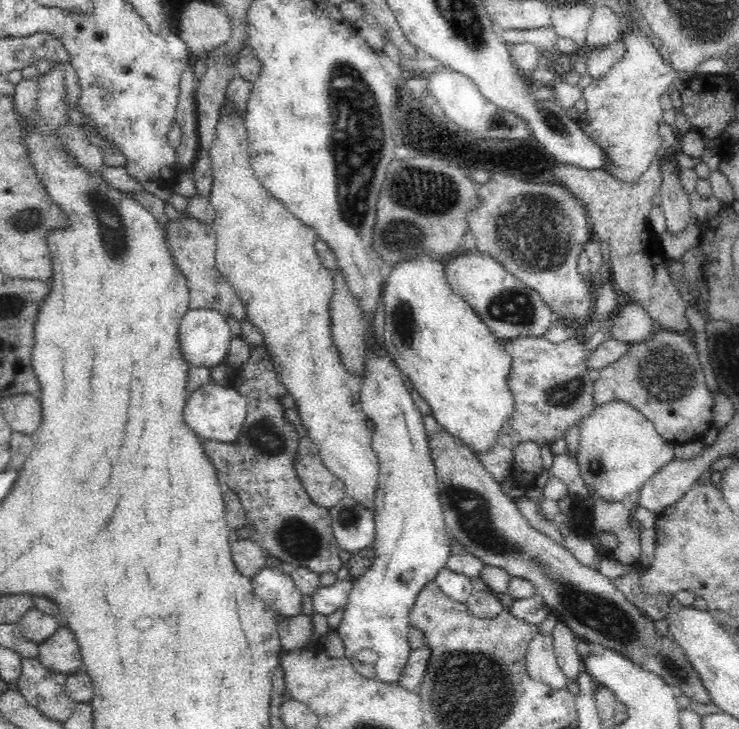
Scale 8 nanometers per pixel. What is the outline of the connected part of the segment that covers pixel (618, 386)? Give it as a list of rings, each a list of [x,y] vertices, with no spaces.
[[[658,330],[650,334],[644,342],[630,344],[634,346],[628,356],[624,356],[620,362],[600,368],[600,378],[594,382],[594,402],[598,406],[608,404],[608,402],[626,402],[638,412],[642,412],[654,426],[656,432],[672,446],[684,446],[696,440],[704,438],[704,432],[714,428],[714,418],[712,418],[712,406],[714,406],[714,392],[706,386],[704,372],[700,366],[698,352],[692,348],[688,338],[684,334],[672,334],[666,330]]]

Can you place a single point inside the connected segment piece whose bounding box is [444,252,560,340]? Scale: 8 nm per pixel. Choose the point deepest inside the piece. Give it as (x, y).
(506, 306)

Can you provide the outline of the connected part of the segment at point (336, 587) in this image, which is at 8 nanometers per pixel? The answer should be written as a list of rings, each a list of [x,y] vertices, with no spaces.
[[[354,578],[350,580],[340,580],[336,584],[332,584],[330,588],[320,588],[312,594],[312,604],[314,604],[314,612],[322,614],[322,616],[330,616],[336,610],[344,610],[348,604],[348,594],[350,588],[356,584]]]

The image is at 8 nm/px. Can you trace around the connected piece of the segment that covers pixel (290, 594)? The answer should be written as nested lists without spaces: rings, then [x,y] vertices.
[[[262,568],[254,578],[254,594],[264,600],[272,612],[284,614],[288,618],[300,616],[302,612],[302,592],[296,588],[292,576],[284,574],[280,568]]]

